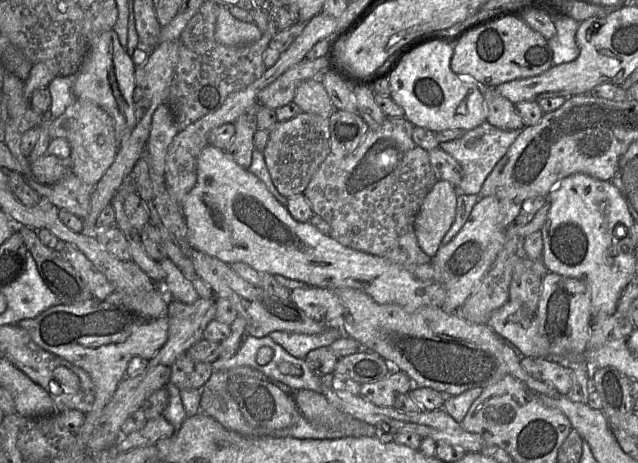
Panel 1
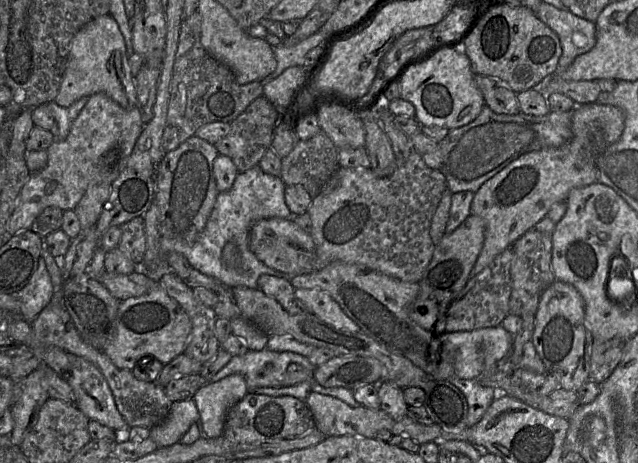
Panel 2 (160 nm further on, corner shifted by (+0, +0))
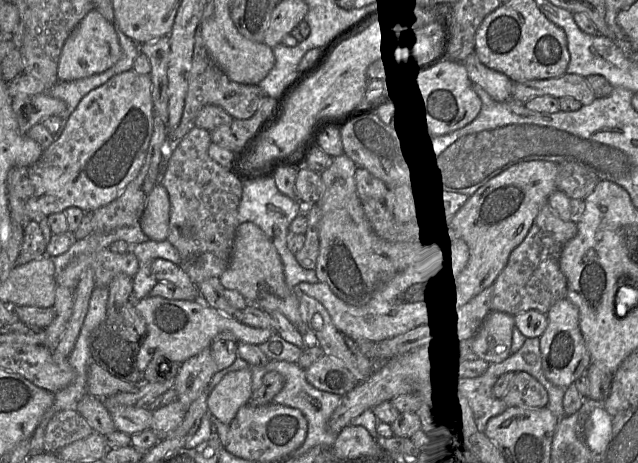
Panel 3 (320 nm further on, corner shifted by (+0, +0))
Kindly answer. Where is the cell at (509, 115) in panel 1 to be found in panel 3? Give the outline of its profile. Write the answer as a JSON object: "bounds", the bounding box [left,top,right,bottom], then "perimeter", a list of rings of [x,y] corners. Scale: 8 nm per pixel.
{"bounds":[463,52,514,102],"perimeter":[[[475,52],[463,63],[472,83],[480,85],[494,100],[504,102],[513,98],[514,82],[504,73],[485,66]]]}

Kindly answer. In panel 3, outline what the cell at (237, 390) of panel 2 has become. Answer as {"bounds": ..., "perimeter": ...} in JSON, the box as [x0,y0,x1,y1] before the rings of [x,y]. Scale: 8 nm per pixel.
{"bounds":[207,371,251,424],"perimeter":[[[251,371],[227,373],[207,397],[208,412],[224,424],[230,424],[240,407],[250,401]]]}

